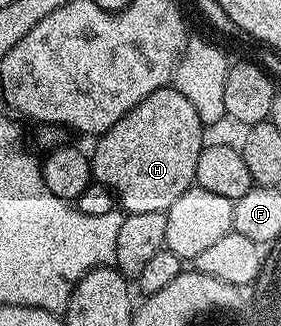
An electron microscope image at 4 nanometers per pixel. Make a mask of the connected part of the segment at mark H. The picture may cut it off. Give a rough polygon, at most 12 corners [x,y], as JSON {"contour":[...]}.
{"contour":[[175,87],[99,134],[93,178],[125,214],[196,185],[206,126]]}

